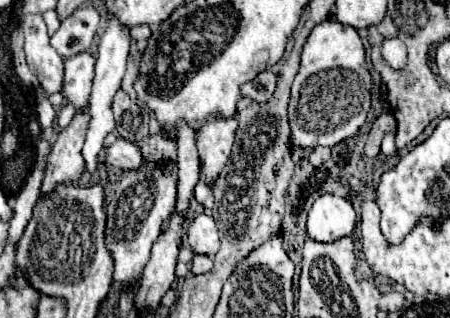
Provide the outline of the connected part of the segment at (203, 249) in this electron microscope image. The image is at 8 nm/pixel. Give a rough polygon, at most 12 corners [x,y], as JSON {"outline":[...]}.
{"outline":[[206,214],[188,226],[196,254],[212,258],[220,248],[216,222]]}

